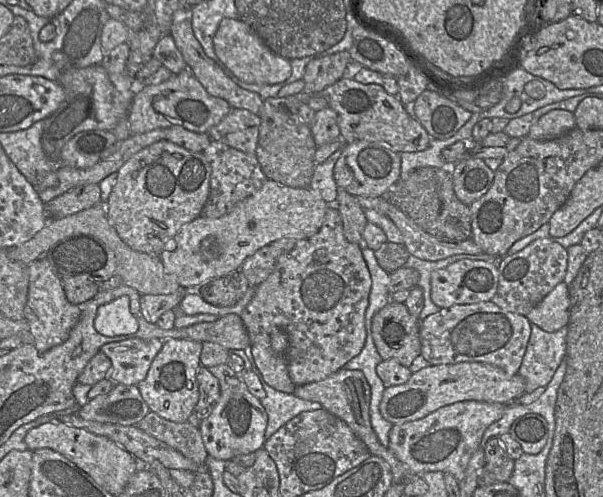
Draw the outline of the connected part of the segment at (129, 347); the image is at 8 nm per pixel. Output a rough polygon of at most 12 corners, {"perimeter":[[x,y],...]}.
{"perimeter":[[137,337],[106,343],[116,384],[145,379],[163,340]]}

